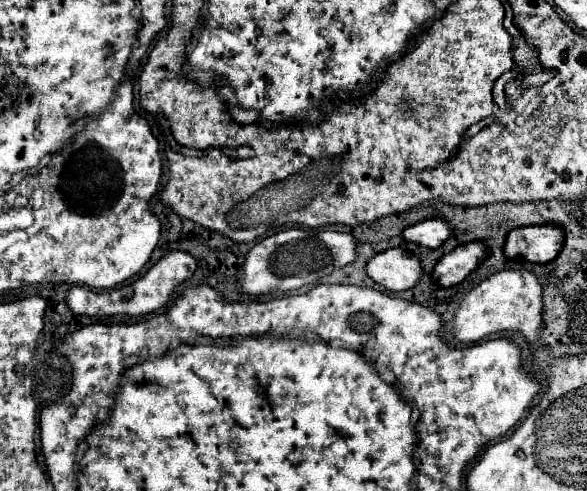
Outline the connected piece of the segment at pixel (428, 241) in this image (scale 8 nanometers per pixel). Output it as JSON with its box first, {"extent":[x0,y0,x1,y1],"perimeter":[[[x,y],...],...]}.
{"extent":[402,219,450,249],"perimeter":[[[426,219],[402,231],[404,241],[416,243],[428,249],[438,249],[448,239],[448,235],[450,235],[448,223],[444,223],[442,219]]]}

